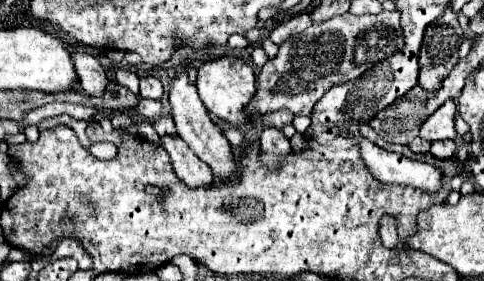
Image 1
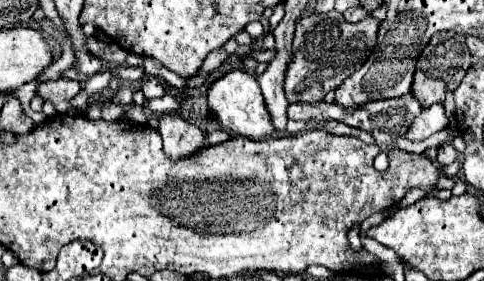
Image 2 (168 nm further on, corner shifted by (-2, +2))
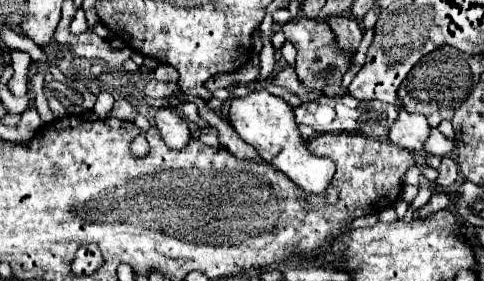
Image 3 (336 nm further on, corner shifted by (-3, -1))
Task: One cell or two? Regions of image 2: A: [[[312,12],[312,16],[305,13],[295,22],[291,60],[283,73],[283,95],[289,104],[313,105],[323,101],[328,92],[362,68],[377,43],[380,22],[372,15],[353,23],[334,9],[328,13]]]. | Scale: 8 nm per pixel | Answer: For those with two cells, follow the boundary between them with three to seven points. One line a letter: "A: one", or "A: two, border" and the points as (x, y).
A: one

